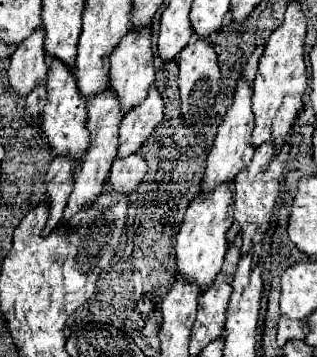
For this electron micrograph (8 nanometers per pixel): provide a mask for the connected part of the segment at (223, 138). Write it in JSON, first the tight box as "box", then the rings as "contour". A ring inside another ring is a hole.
{"box":[202,77,254,189],"contour":[[[240,77],[236,83],[236,91],[232,97],[232,103],[218,127],[218,135],[216,141],[208,153],[208,167],[204,173],[204,181],[202,181],[202,189],[210,189],[214,185],[226,183],[226,181],[234,181],[238,171],[244,169],[252,155],[254,155],[254,147],[250,143],[250,135],[254,131],[254,111],[252,111],[252,85],[246,81],[246,77]]]}

